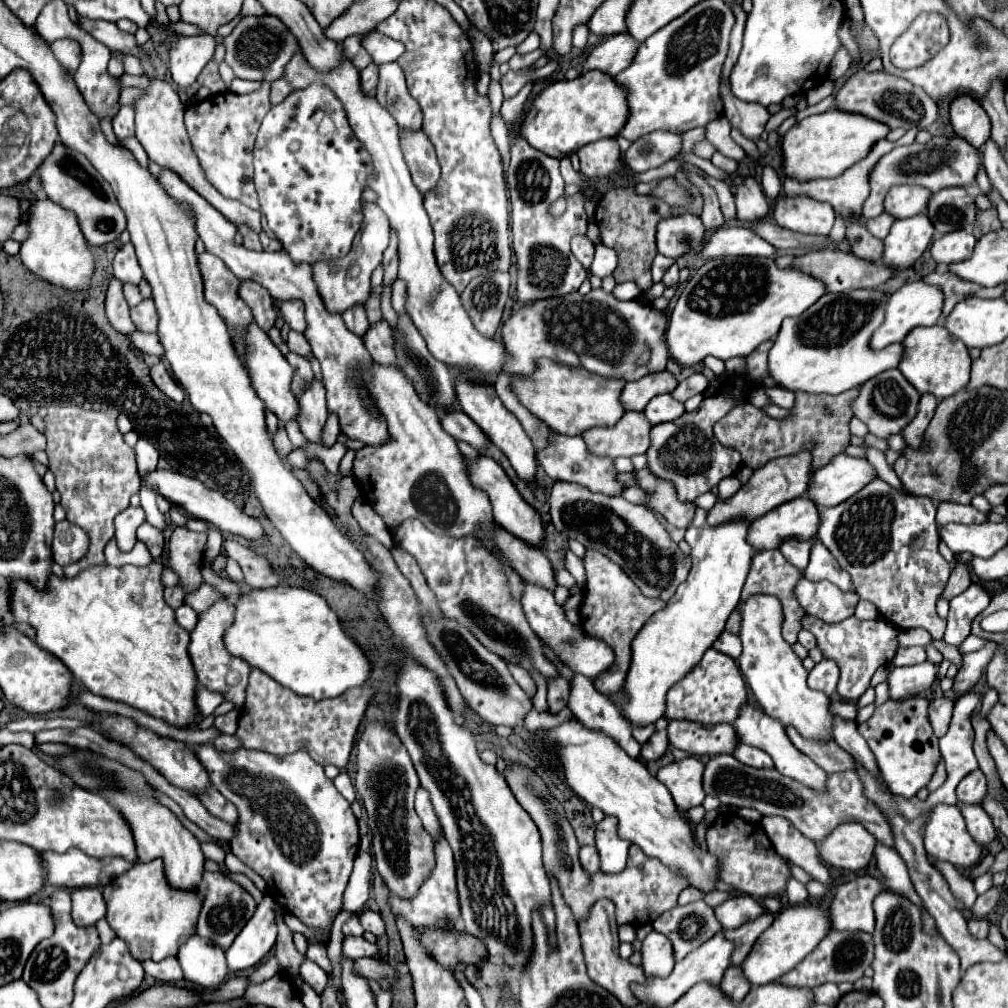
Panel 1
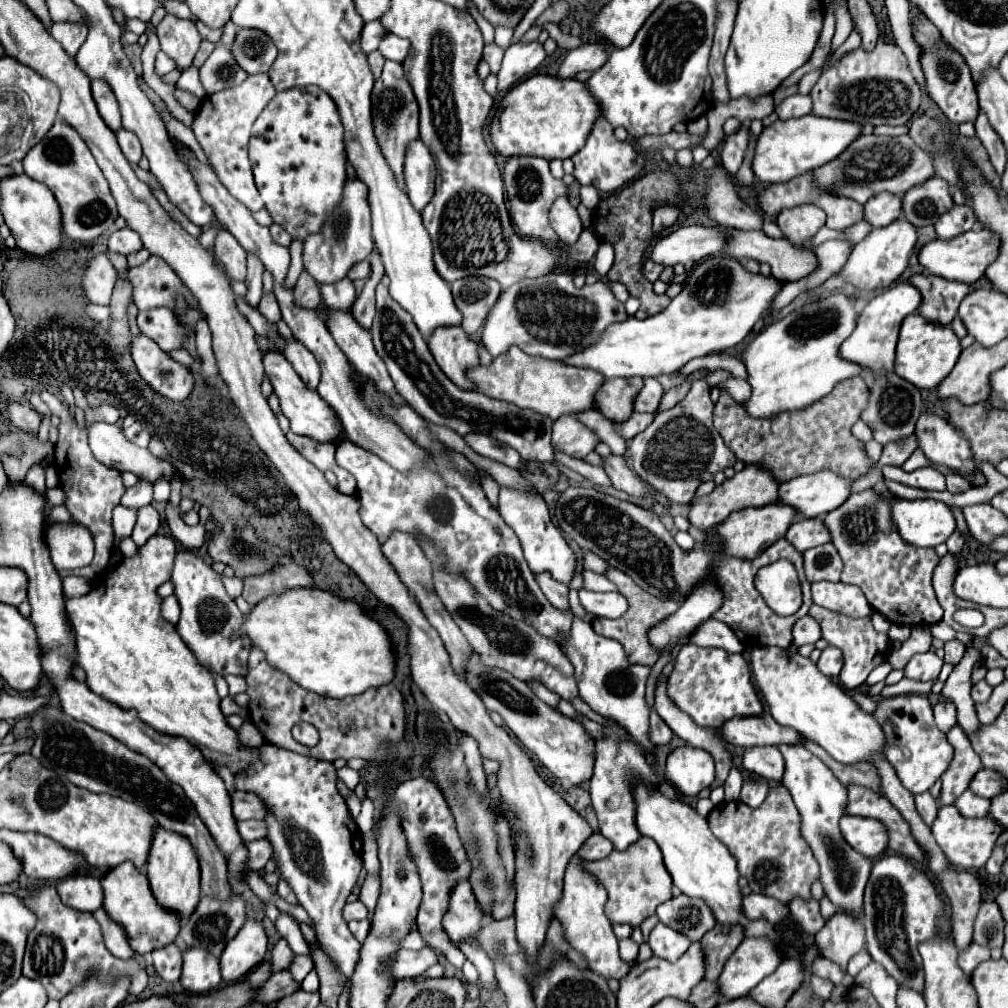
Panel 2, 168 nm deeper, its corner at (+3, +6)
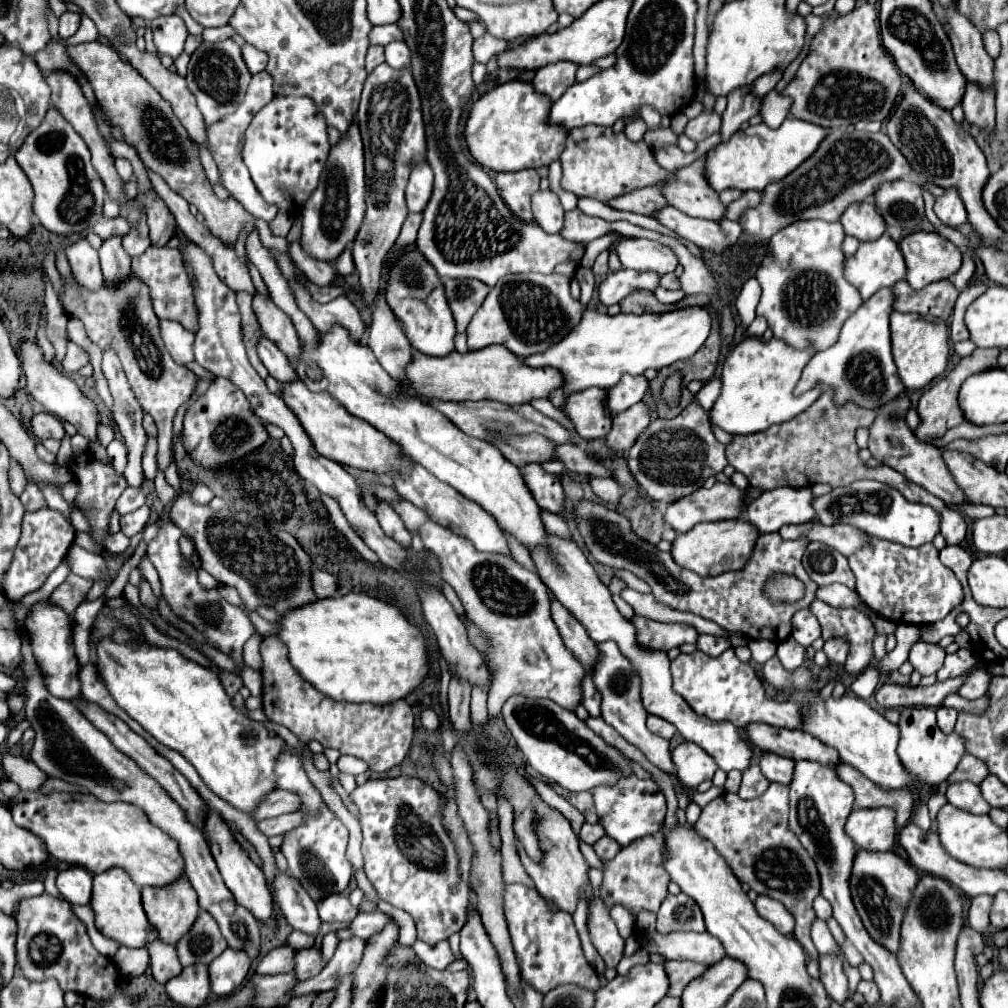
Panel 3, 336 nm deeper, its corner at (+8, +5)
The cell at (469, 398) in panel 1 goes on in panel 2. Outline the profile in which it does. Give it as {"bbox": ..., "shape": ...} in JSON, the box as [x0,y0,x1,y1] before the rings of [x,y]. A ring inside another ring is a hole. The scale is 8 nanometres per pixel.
{"bbox":[428,328,478,390],"shape":[[[438,328],[434,336],[428,336],[430,352],[442,372],[460,388],[470,390],[470,380],[466,378],[466,370],[478,364],[478,344],[468,338],[468,334],[460,328]]]}

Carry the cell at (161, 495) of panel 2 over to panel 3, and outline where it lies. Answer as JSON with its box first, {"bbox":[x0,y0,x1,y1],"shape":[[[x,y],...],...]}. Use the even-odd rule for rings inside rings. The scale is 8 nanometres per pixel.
{"bbox":[143,437,157,481],"shape":[[[149,437],[147,449],[145,449],[145,459],[143,459],[143,473],[145,473],[145,477],[147,477],[149,481],[155,481],[155,475],[157,475],[155,455],[157,455],[157,441]]]}

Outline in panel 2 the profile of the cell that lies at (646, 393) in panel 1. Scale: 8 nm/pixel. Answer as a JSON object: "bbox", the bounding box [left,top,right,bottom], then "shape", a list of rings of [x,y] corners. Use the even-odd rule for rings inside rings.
{"bbox":[594,378,642,424],"shape":[[[642,378],[636,380],[606,380],[596,396],[594,410],[606,416],[612,424],[620,424],[632,416],[634,396],[642,388]]]}

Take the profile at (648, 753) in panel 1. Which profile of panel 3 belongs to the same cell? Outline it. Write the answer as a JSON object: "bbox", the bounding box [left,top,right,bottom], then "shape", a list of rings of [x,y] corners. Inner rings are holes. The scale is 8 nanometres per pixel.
{"bbox":[647,715,675,739],"shape":[[[649,715],[647,717],[647,727],[649,727],[649,731],[653,731],[655,735],[659,735],[663,739],[671,739],[673,733],[675,733],[673,725],[669,725],[665,719],[661,719],[657,715]]]}

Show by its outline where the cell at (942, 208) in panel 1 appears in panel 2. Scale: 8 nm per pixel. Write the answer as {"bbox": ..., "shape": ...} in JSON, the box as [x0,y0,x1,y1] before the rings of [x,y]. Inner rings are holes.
{"bbox":[902,178,952,228],"shape":[[[930,178],[902,196],[902,216],[916,228],[936,224],[936,220],[952,206],[950,188],[940,178]]]}

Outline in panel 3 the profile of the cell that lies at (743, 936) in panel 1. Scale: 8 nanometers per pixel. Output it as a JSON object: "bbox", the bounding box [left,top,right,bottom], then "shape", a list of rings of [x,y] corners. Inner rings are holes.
{"bbox":[665,961,709,997],"shape":[[[667,961],[665,967],[669,969],[669,981],[671,981],[669,995],[673,997],[679,997],[689,981],[701,977],[709,969],[707,965],[695,961]]]}

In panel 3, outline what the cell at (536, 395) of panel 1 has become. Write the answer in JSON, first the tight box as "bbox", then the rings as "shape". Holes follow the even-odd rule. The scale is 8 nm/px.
{"bbox":[403,345,565,405],"shape":[[[489,345],[489,349],[479,349],[479,351],[469,351],[465,355],[453,351],[449,357],[425,357],[423,353],[413,351],[413,365],[409,365],[409,389],[403,387],[403,391],[407,395],[417,397],[417,393],[421,395],[421,399],[429,397],[429,399],[441,399],[441,401],[481,401],[481,399],[493,399],[505,405],[521,405],[521,403],[531,403],[535,399],[549,399],[549,395],[555,389],[563,389],[565,385],[565,377],[561,375],[561,371],[553,369],[553,367],[529,367],[525,365],[517,355],[513,355],[509,349],[505,349],[505,345]]]}

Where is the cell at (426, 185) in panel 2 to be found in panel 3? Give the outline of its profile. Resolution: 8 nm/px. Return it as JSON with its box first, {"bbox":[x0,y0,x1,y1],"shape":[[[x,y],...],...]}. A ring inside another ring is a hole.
{"bbox":[407,163,433,213],"shape":[[[417,163],[411,169],[411,177],[407,183],[407,209],[411,213],[421,213],[429,203],[433,189],[433,171],[427,163]]]}

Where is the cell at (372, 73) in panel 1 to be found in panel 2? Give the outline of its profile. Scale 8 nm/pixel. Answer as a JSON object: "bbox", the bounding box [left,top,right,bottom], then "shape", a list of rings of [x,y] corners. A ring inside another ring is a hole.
{"bbox":[368,50,384,80],"shape":[[[374,50],[374,52],[370,52],[368,54],[368,62],[370,62],[370,70],[372,70],[372,74],[374,74],[374,78],[378,80],[380,78],[380,72],[382,72],[382,66],[384,66],[384,56],[378,52],[378,50]]]}

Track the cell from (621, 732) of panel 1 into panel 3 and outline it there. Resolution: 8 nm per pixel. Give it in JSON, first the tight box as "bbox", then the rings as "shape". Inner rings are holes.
{"bbox":[591,775,667,847],"shape":[[[623,775],[617,779],[615,785],[601,785],[591,789],[595,799],[595,809],[599,815],[599,823],[603,825],[605,833],[613,837],[621,847],[629,845],[631,841],[657,833],[661,821],[665,819],[667,805],[665,795],[653,781],[643,781],[635,775]]]}

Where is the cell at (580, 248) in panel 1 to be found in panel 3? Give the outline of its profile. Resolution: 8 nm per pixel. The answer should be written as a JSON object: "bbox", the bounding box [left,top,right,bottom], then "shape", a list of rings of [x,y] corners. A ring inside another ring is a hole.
{"bbox":[531,191,565,233],"shape":[[[537,191],[531,197],[535,223],[541,225],[547,233],[559,233],[565,223],[565,211],[559,203],[559,197],[553,191]]]}

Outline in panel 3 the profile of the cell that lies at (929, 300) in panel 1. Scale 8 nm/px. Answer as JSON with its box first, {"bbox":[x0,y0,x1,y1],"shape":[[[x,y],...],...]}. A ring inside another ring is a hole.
{"bbox":[797,289,903,409],"shape":[[[881,289],[877,291],[869,301],[845,321],[837,345],[819,351],[811,357],[811,361],[805,365],[801,381],[797,383],[797,391],[805,393],[811,389],[817,381],[823,385],[829,385],[835,389],[835,401],[837,405],[845,401],[855,401],[861,407],[877,409],[881,403],[891,401],[903,391],[903,385],[897,377],[897,369],[891,355],[891,329],[889,329],[889,317],[893,313],[895,295],[893,289]]]}

